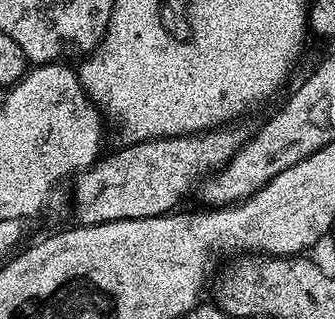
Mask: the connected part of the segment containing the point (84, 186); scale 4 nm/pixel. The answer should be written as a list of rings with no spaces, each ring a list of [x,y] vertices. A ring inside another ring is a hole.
[[[239,126],[212,128],[210,132],[196,132],[193,136],[163,136],[160,140],[142,140],[123,146],[112,156],[104,155],[90,168],[74,177],[75,216],[80,225],[104,224],[129,218],[153,218],[165,216],[180,207],[179,200],[192,195],[193,189],[204,178],[216,173],[239,153],[245,143],[245,135]]]

